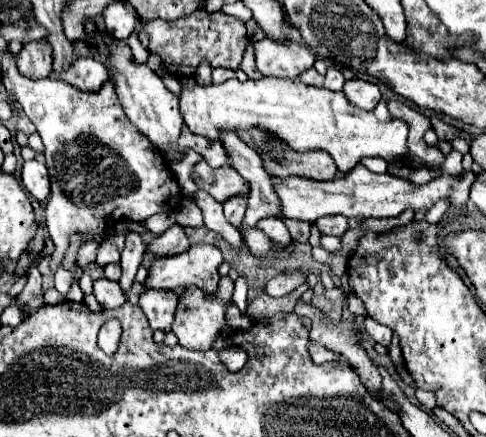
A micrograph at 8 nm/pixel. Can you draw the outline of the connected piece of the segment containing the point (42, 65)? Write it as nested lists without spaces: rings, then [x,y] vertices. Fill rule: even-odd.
[[[46,40],[24,44],[16,56],[16,66],[26,78],[46,78],[52,72],[52,46]]]

